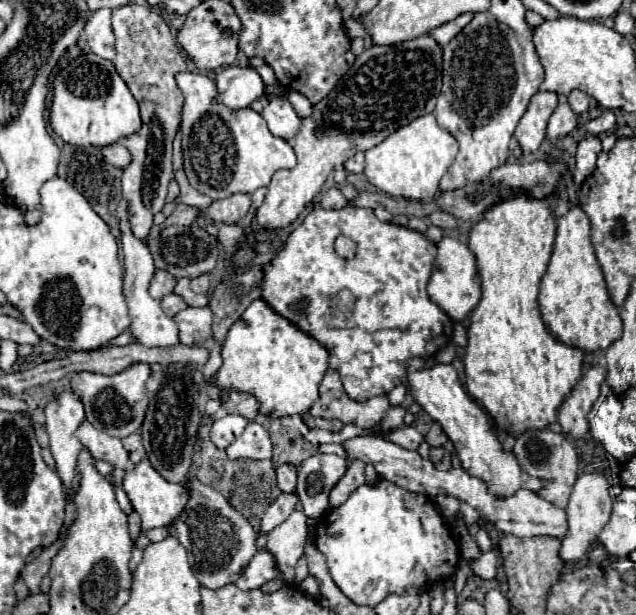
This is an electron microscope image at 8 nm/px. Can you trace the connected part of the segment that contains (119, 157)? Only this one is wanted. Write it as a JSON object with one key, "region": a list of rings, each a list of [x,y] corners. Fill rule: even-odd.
{"region":[[[112,144],[112,146],[104,146],[100,148],[100,152],[104,154],[106,162],[110,162],[116,168],[126,168],[126,164],[130,164],[130,152],[126,146],[122,144]]]}

